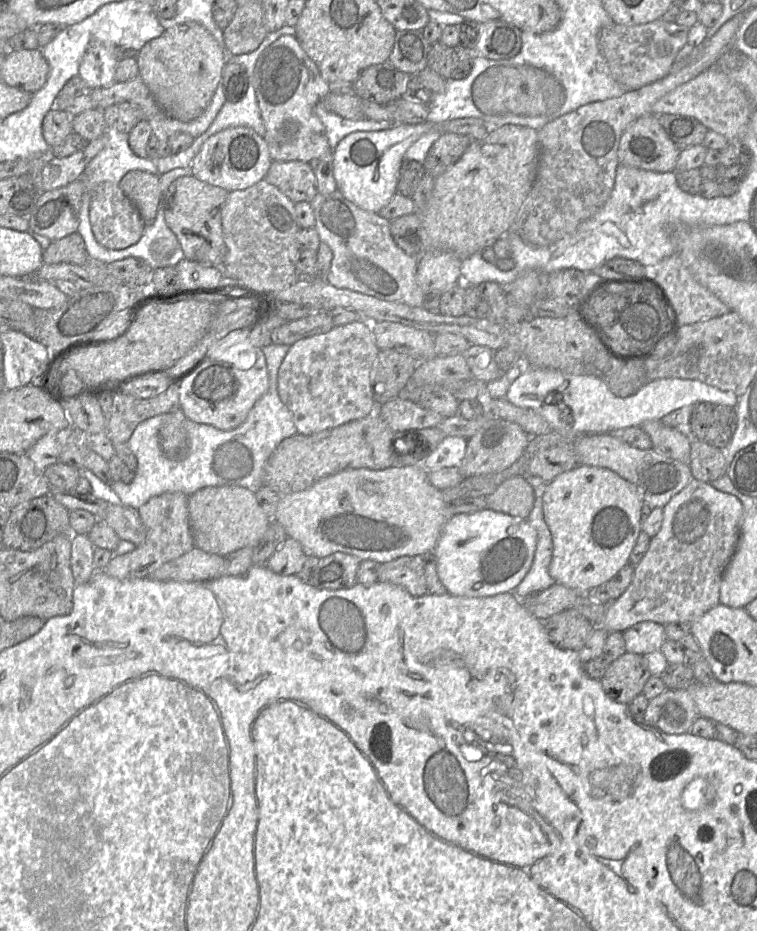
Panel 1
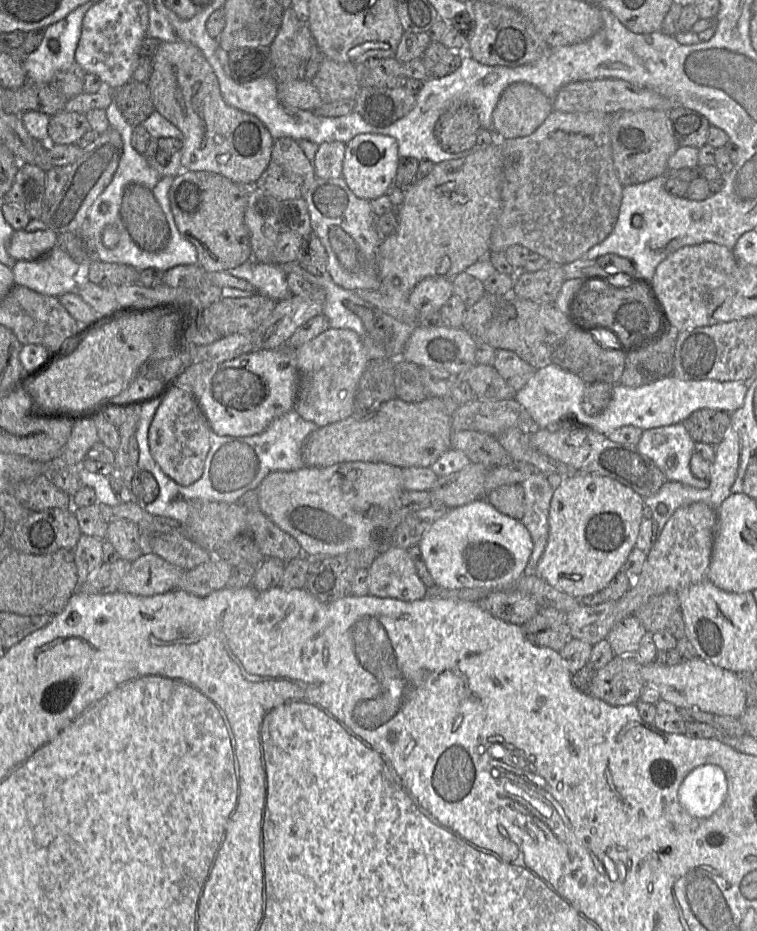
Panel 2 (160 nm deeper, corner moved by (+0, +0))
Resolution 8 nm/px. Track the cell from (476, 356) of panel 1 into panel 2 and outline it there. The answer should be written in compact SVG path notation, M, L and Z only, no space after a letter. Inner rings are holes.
M496 349L492 366L515 391L524 387L537 371L515 352L506 349Z

